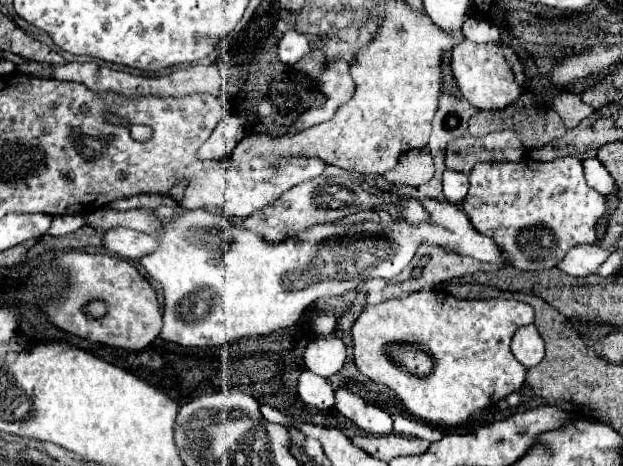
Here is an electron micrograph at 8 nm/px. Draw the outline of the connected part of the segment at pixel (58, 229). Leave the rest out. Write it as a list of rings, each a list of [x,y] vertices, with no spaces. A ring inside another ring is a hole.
[[[56,215],[52,217],[52,225],[48,229],[48,235],[66,235],[84,225],[82,215]]]

